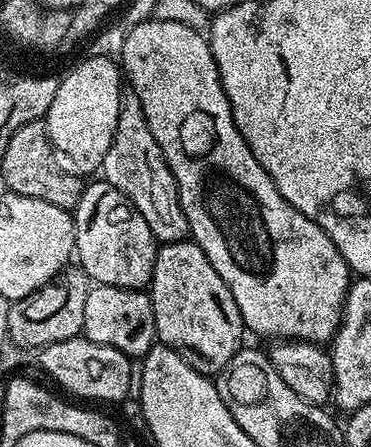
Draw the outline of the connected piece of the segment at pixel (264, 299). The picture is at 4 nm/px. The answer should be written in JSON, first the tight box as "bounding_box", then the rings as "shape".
{"bounding_box":[121,18,353,344],"shape":[[[159,18],[147,19],[127,31],[121,71],[130,90],[141,101],[153,141],[157,141],[173,173],[190,238],[209,257],[209,265],[217,269],[217,277],[229,285],[229,293],[237,301],[248,332],[268,335],[271,341],[303,339],[306,343],[330,344],[343,318],[347,289],[353,282],[351,268],[329,236],[281,197],[261,161],[253,157],[231,116],[210,42],[183,23]]]}

